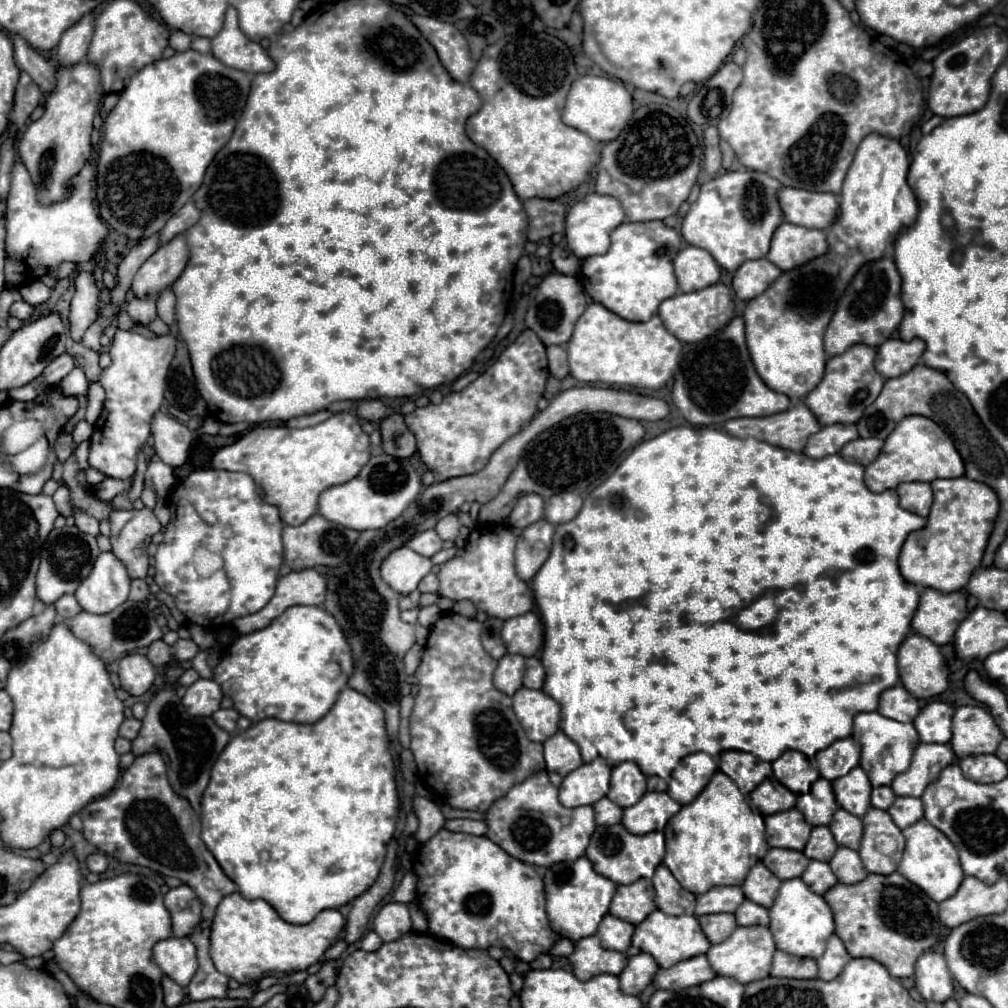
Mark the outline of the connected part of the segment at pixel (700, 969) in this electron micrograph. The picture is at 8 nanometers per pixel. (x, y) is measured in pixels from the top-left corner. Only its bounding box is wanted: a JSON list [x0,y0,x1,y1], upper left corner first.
[654,956,716,990]

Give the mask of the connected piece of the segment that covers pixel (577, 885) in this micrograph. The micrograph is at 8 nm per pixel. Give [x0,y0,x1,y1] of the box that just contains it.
[544,856,616,942]

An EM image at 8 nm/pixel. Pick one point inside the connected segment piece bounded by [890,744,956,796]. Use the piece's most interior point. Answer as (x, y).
(929, 760)

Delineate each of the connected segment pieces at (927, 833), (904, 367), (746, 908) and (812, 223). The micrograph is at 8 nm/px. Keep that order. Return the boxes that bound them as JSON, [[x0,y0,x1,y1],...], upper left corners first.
[[898,818,964,902],[876,338,926,378],[734,900,768,926],[778,186,838,228]]

